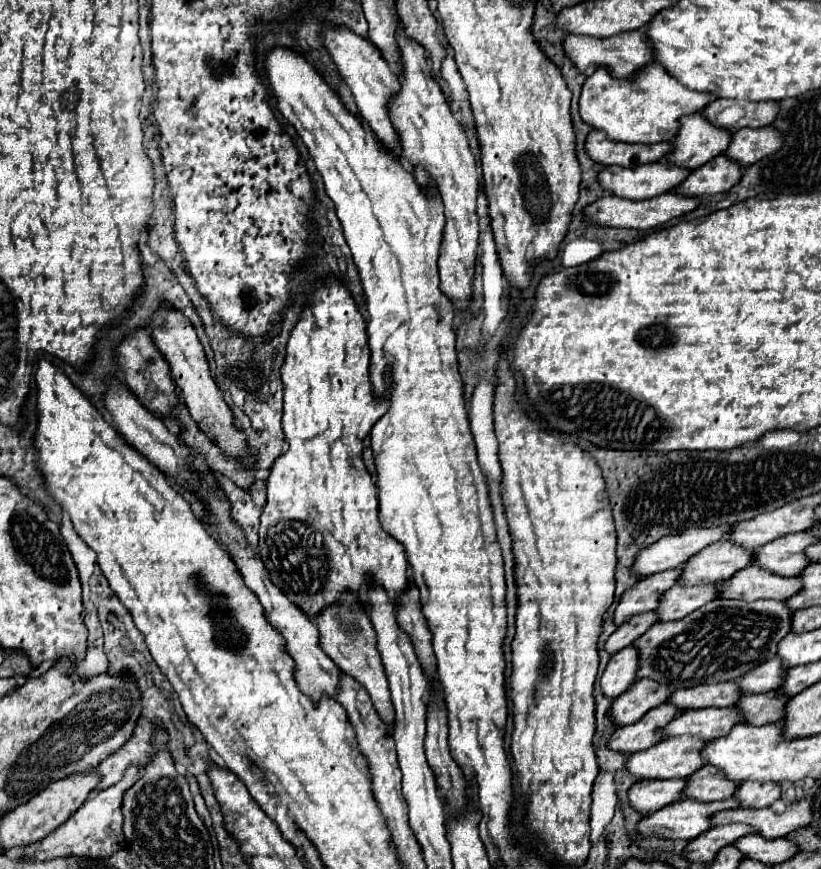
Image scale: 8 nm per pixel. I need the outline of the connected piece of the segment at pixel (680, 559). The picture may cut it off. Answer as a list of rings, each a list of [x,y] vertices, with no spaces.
[[[720,524],[710,528],[686,528],[674,536],[666,536],[638,554],[634,572],[650,576],[662,570],[670,570],[674,566],[682,566],[700,550],[726,538],[730,532],[732,532],[730,524]]]

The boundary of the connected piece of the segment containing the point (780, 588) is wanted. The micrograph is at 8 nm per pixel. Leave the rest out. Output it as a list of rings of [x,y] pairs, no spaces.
[[[748,566],[738,574],[738,578],[730,578],[730,582],[720,582],[718,586],[726,586],[726,594],[722,598],[738,598],[746,602],[754,600],[788,600],[802,590],[800,578],[784,578],[770,570],[762,570],[760,566]]]

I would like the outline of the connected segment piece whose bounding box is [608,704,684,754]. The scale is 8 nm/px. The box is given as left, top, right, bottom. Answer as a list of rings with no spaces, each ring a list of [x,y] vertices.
[[[662,704],[654,710],[650,710],[650,714],[646,714],[646,718],[638,720],[636,724],[630,726],[620,726],[608,742],[610,750],[622,752],[622,754],[632,754],[632,752],[640,752],[640,750],[648,750],[650,746],[658,744],[660,740],[664,740],[664,736],[660,734],[660,730],[678,714],[682,714],[684,710],[674,706],[674,704]]]

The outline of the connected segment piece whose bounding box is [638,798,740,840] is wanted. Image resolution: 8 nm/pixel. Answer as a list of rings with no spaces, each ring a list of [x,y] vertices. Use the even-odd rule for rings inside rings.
[[[686,798],[684,802],[676,802],[664,810],[658,810],[640,820],[638,830],[644,836],[656,834],[672,840],[694,840],[702,832],[712,828],[710,816],[720,810],[738,808],[740,800],[720,800],[720,802],[700,802],[694,798]]]

